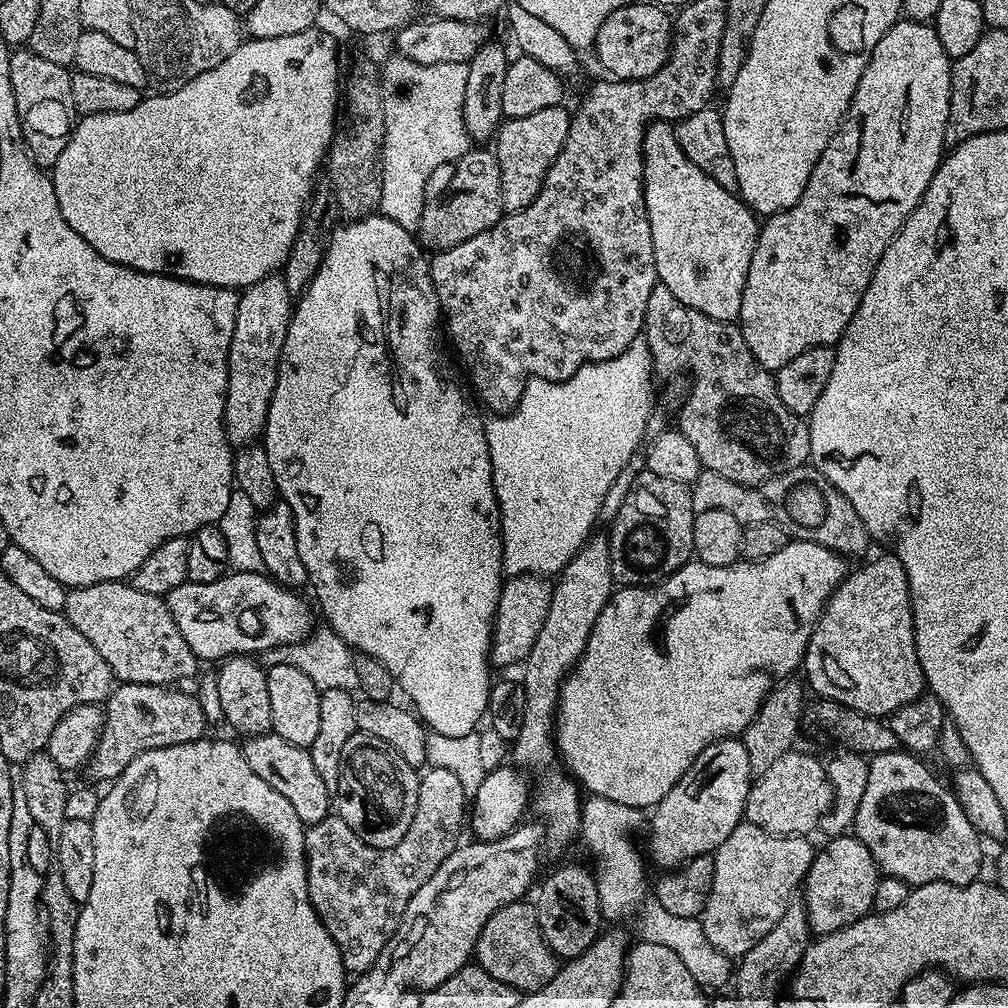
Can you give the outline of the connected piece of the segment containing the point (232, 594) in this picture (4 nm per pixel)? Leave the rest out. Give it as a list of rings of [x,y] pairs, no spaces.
[[[232,570],[214,582],[185,582],[182,586],[170,590],[166,603],[174,622],[178,622],[178,630],[182,630],[182,638],[186,638],[190,650],[194,650],[194,654],[201,661],[220,662],[229,656],[263,654],[271,648],[280,647],[281,644],[296,644],[300,640],[305,640],[312,633],[314,621],[307,602],[299,600],[296,596],[299,595],[293,589],[277,584],[264,572]]]

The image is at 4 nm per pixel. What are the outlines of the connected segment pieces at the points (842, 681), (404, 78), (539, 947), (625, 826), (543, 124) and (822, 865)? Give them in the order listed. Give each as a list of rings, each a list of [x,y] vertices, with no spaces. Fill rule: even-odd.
[[[883,554],[877,560],[872,560],[869,564],[864,564],[860,569],[849,571],[843,582],[837,586],[832,592],[832,597],[824,605],[824,611],[820,613],[818,622],[814,626],[814,630],[808,639],[808,651],[804,654],[802,661],[802,672],[808,675],[806,684],[809,689],[812,688],[817,693],[817,697],[825,700],[833,700],[843,706],[843,708],[853,708],[867,716],[877,718],[887,718],[891,716],[894,710],[898,710],[902,706],[906,706],[910,702],[914,702],[918,697],[925,695],[926,678],[922,674],[922,666],[918,662],[918,654],[916,653],[916,643],[914,642],[914,622],[912,621],[912,599],[908,593],[908,579],[906,578],[906,570],[902,566],[902,562],[895,554]]]
[[[392,54],[382,64],[384,93],[384,146],[382,149],[382,198],[379,213],[398,223],[403,229],[415,231],[420,224],[422,210],[427,204],[428,179],[443,164],[455,165],[470,151],[470,137],[462,118],[462,102],[466,98],[467,64],[426,65],[399,54]]]
[[[516,900],[499,908],[482,926],[474,953],[475,963],[500,982],[521,993],[537,992],[558,971],[558,957],[548,949],[540,923],[536,921],[535,903]]]
[[[589,795],[580,809],[579,839],[584,839],[598,866],[594,868],[598,886],[600,915],[605,921],[620,922],[644,900],[644,860],[632,841],[631,832],[640,824],[641,809],[631,808],[610,798]]]
[[[555,104],[546,110],[526,114],[526,118],[505,119],[501,123],[494,137],[494,151],[502,174],[505,213],[523,212],[526,206],[530,206],[530,202],[534,202],[534,198],[538,198],[538,190],[542,190],[542,182],[554,158],[558,158],[562,142],[566,142],[566,134],[570,130],[572,117],[569,109],[566,109]]]
[[[854,834],[833,836],[824,849],[812,857],[812,865],[802,885],[803,903],[808,909],[808,927],[813,933],[837,932],[873,911],[874,890],[881,873],[870,850]]]

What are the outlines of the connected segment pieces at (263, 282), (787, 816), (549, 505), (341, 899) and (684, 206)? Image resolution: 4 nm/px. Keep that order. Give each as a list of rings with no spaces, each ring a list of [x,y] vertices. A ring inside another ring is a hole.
[[[280,274],[262,278],[240,292],[234,338],[230,338],[228,351],[228,389],[224,403],[224,433],[233,446],[255,444],[263,437],[293,307],[294,296],[288,292]]]
[[[793,750],[782,754],[770,770],[753,779],[744,807],[744,820],[775,836],[802,836],[811,833],[811,828],[823,821],[832,803],[827,767],[814,757]]]
[[[643,335],[634,338],[618,358],[610,358],[606,362],[597,364],[583,364],[568,380],[550,382],[549,380],[529,380],[522,390],[522,398],[516,403],[510,414],[496,414],[485,423],[486,442],[490,446],[490,462],[492,463],[492,485],[496,488],[496,501],[500,507],[500,541],[502,542],[502,562],[504,563],[504,576],[527,576],[539,574],[545,578],[563,572],[564,568],[578,554],[584,541],[593,535],[595,524],[598,524],[600,507],[606,498],[606,490],[618,478],[618,474],[628,464],[628,459],[637,455],[636,447],[640,439],[645,439],[648,430],[648,418],[654,411],[652,405],[652,380],[654,381],[654,365],[652,352],[644,341]]]
[[[428,768],[420,776],[414,822],[410,822],[410,830],[406,830],[402,842],[393,848],[375,848],[362,842],[339,814],[330,814],[322,822],[307,825],[304,849],[308,855],[308,893],[322,926],[326,926],[330,938],[334,938],[349,973],[359,974],[374,966],[378,954],[382,954],[386,942],[399,928],[406,906],[410,898],[414,898],[414,890],[418,890],[418,886],[422,886],[422,882],[426,882],[461,843],[460,827],[463,824],[465,827],[466,797],[462,782],[458,782],[458,774],[454,774],[454,770]]]
[[[667,120],[652,121],[644,132],[644,201],[646,202],[646,214],[650,218],[650,238],[654,238],[654,262],[659,283],[666,285],[672,297],[680,304],[690,306],[715,320],[735,321],[740,315],[742,290],[746,286],[746,274],[750,270],[750,258],[754,254],[756,245],[757,217],[737,193],[727,192],[722,186],[718,186],[718,182],[710,178],[710,174],[698,170],[698,166],[694,166],[694,162],[690,162],[690,158],[682,154],[682,146],[678,146],[675,127]]]

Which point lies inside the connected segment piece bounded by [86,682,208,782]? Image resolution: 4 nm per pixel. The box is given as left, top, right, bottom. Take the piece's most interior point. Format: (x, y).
(137, 717)

